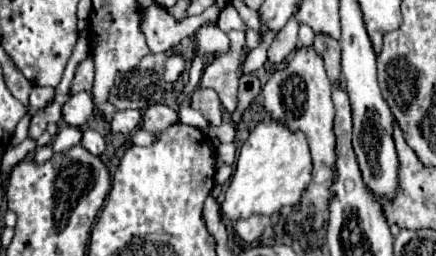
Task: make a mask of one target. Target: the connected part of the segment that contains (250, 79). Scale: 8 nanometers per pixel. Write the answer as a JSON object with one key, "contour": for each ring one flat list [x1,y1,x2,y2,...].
{"contour":[[241,74,239,78,239,108,237,112,233,112,233,122,239,124,241,122,241,114,249,108,251,100,261,92,261,84,259,78,255,74]]}

